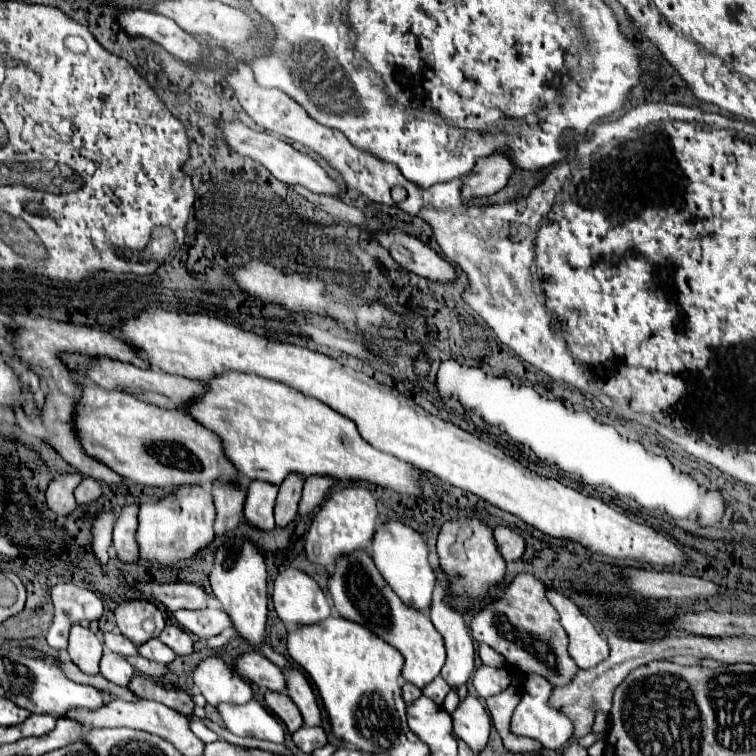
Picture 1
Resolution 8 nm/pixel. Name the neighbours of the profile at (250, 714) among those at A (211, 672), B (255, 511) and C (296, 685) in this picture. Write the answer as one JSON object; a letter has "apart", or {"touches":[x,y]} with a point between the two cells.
{"A":{"touches":[235,702]},"B":"apart","C":"apart"}

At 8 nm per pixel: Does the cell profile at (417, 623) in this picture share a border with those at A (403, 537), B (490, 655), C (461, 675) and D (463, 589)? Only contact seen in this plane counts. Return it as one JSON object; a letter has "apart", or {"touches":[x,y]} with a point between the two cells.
{"A":{"touches":[391,586]},"B":"apart","C":{"touches":[442,638]},"D":"apart"}

